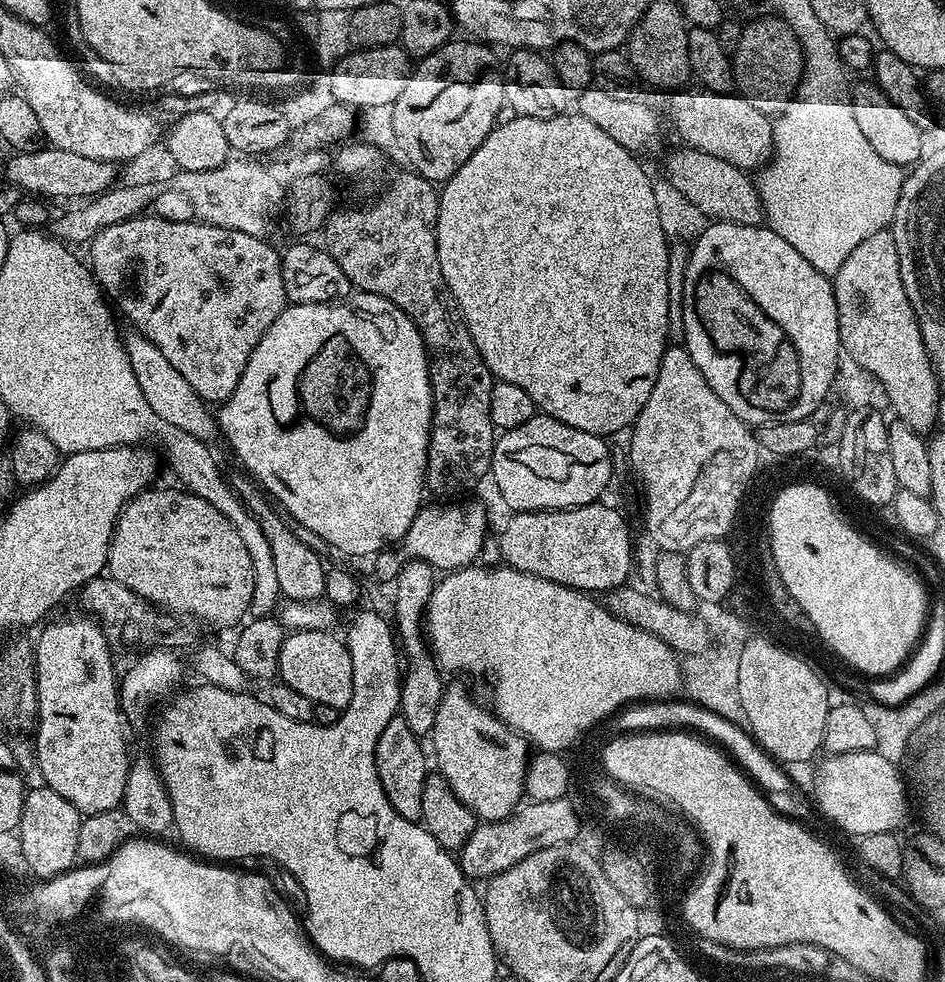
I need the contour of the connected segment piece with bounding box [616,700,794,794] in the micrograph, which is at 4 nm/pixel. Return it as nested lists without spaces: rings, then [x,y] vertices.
[[[652,700],[623,709],[617,715],[617,726],[622,732],[669,731],[681,728],[697,732],[710,739],[713,743],[726,749],[731,759],[758,785],[765,793],[784,794],[793,791],[794,785],[785,769],[756,743],[752,734],[743,727],[720,717],[688,700],[674,702],[675,700]]]

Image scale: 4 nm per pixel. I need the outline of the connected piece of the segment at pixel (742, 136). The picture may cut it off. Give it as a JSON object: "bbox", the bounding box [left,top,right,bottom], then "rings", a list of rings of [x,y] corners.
{"bbox":[654,86,773,170],"rings":[[[685,86],[679,90],[660,90],[655,93],[654,107],[665,121],[668,120],[676,127],[676,132],[689,148],[696,148],[706,154],[714,154],[714,158],[722,158],[730,162],[735,168],[745,170],[759,170],[772,159],[773,121],[769,113],[758,110],[753,100],[743,94],[729,94],[726,92],[712,92],[703,86]]]}

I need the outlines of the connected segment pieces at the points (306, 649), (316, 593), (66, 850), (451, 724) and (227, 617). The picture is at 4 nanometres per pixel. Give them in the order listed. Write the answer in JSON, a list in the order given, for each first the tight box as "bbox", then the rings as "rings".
[{"bbox":[279,630,354,709],"rings":[[[306,630],[285,635],[281,646],[279,679],[290,690],[306,694],[313,704],[334,706],[338,709],[348,707],[354,694],[354,661],[343,639],[331,636],[331,631]]]},{"bbox":[232,474,326,602],"rings":[[[240,474],[240,477],[235,477],[232,480],[232,488],[248,505],[248,511],[260,519],[265,532],[268,533],[268,541],[272,544],[272,553],[274,554],[274,574],[278,574],[278,590],[281,597],[294,602],[310,602],[321,599],[326,586],[326,564],[322,557],[314,554],[314,550],[308,549],[305,543],[294,534],[294,530],[290,530],[290,526],[286,526],[286,522],[282,522],[280,512],[269,503],[265,493],[247,475]]]},{"bbox":[18,786,82,881],"rings":[[[39,786],[24,797],[24,809],[20,819],[18,835],[22,842],[27,871],[36,876],[37,881],[50,880],[70,871],[77,863],[78,830],[82,814],[62,794],[53,788]]]},{"bbox":[430,686,530,821],"rings":[[[456,686],[447,687],[444,692],[443,700],[439,704],[438,715],[435,718],[434,730],[432,731],[430,737],[430,743],[434,748],[436,754],[436,760],[434,756],[434,762],[438,764],[437,771],[439,775],[442,775],[447,780],[447,784],[451,786],[451,789],[454,790],[460,801],[470,809],[477,819],[481,821],[495,821],[503,820],[510,816],[515,811],[515,808],[521,803],[526,783],[527,783],[527,770],[528,770],[528,761],[530,759],[530,746],[523,736],[519,732],[513,731],[511,727],[503,720],[497,718],[496,714],[492,712],[491,709],[488,709],[485,705],[484,707],[478,704],[464,689],[458,688]]]},{"bbox":[107,487,254,628],"rings":[[[156,487],[140,492],[121,510],[112,544],[108,548],[107,575],[122,582],[122,586],[134,590],[134,594],[146,598],[157,608],[176,613],[177,617],[201,620],[216,628],[228,628],[236,623],[239,625],[252,607],[254,562],[250,562],[250,554],[238,530],[230,518],[226,518],[226,514],[214,510],[210,502],[198,498],[193,492],[179,487]]]}]

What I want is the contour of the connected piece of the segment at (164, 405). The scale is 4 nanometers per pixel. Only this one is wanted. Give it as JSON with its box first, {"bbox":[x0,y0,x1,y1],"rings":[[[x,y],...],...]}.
{"bbox":[122,330,221,442],"rings":[[[138,330],[125,331],[122,339],[124,349],[130,358],[130,370],[134,370],[134,378],[138,378],[138,386],[146,402],[150,402],[150,410],[162,418],[162,422],[170,422],[178,430],[186,430],[186,434],[194,434],[194,438],[205,442],[212,442],[215,436],[221,435],[217,417],[204,399],[196,393],[194,386],[170,366],[170,362],[162,355],[162,350],[154,346]]]}

